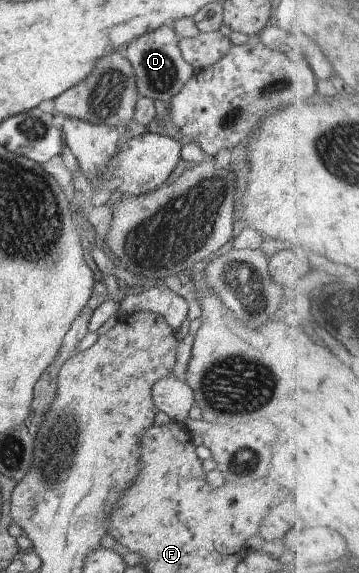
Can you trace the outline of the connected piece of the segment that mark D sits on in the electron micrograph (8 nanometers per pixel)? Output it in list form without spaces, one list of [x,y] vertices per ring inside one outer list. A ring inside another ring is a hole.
[[[165,25],[156,28],[152,34],[144,34],[136,38],[132,44],[126,46],[124,57],[132,66],[132,72],[136,78],[136,92],[139,97],[168,102],[182,90],[184,82],[192,78],[194,70],[180,57],[177,42],[174,30]]]

